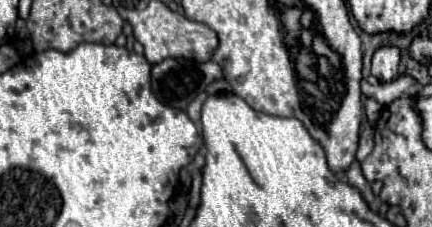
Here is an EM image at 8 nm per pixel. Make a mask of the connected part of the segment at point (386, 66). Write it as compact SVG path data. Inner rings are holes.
M387 46L387 48L379 48L373 56L373 76L381 82L381 84L387 84L395 78L397 70L399 70L399 62L401 62L401 56L399 56L399 50L393 48L393 46Z

